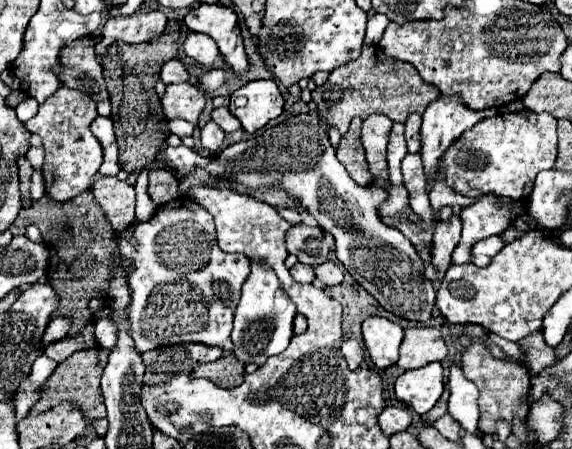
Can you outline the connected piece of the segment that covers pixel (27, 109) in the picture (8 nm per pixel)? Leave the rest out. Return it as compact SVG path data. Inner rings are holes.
M30 96L16 106L16 114L18 114L18 118L22 122L28 122L32 116L36 116L36 112L38 112L38 102L34 98L30 98Z

